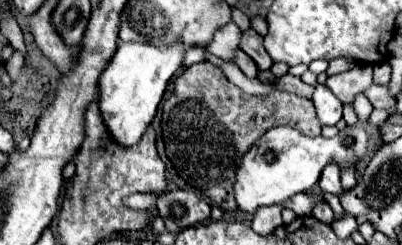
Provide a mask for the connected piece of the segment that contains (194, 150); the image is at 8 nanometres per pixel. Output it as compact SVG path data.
M210 62L186 68L176 78L172 96L162 104L162 140L174 170L184 182L226 212L236 210L232 186L242 156L272 126L290 126L308 136L318 136L322 130L312 100L278 90L248 98Z

